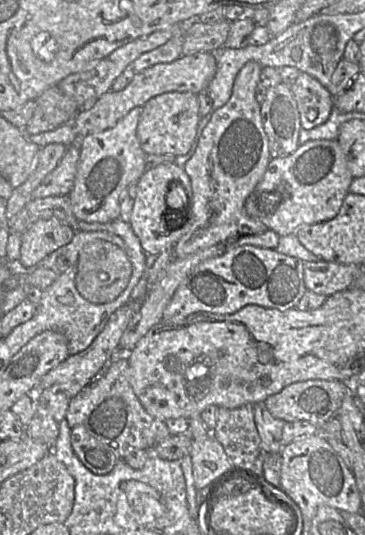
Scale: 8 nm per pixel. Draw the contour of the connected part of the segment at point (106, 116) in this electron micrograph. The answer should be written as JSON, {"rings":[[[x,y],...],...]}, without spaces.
{"rings":[[[210,52],[182,55],[170,63],[153,65],[136,73],[123,90],[117,92],[110,90],[104,93],[90,109],[79,111],[70,123],[78,138],[91,133],[99,133],[114,127],[133,108],[143,107],[147,101],[158,95],[168,92],[192,92],[197,95],[202,90],[208,89],[216,70],[216,60]]]}

